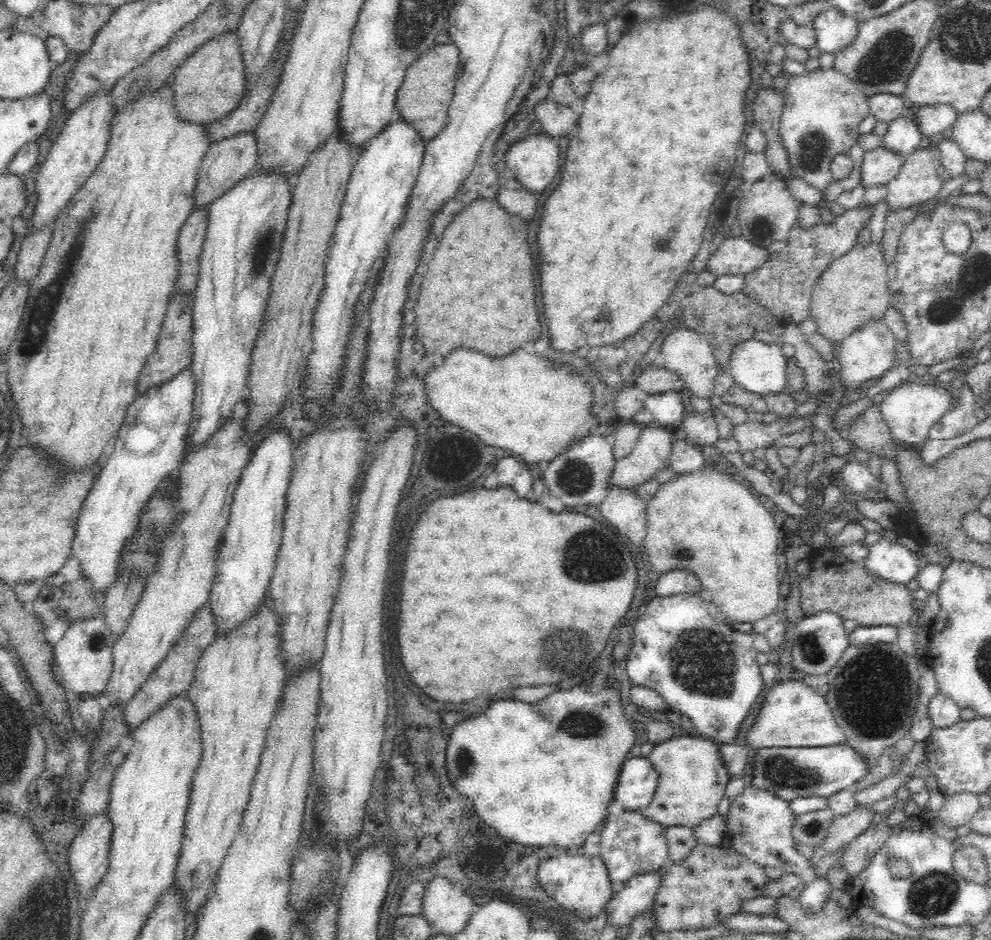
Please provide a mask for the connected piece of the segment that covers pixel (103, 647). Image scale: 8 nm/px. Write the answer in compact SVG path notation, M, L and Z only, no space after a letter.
M102 614L92 620L70 624L64 636L55 645L56 664L64 678L66 690L82 698L104 696L113 672L113 647L116 635L112 633Z

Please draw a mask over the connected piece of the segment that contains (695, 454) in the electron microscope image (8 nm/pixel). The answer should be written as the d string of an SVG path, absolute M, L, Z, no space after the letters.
M677 434L672 442L672 454L670 454L670 468L678 474L690 474L690 472L702 472L710 465L702 456L700 448L689 442L685 437Z

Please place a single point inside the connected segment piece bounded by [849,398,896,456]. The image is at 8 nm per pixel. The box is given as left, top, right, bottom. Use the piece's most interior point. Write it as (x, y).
(869, 430)

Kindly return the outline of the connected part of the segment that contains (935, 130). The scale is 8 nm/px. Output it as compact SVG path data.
M935 104L920 107L914 112L914 120L920 125L922 136L934 136L954 124L960 111L950 104Z

